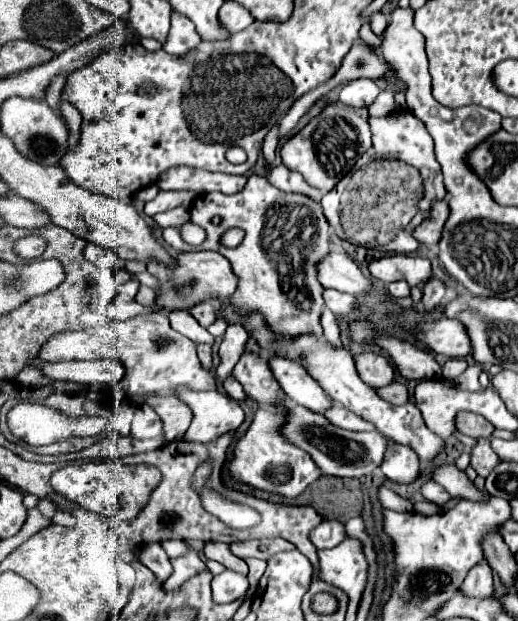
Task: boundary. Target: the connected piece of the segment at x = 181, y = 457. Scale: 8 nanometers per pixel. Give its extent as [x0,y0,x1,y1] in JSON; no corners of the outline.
[120,431,262,545]

